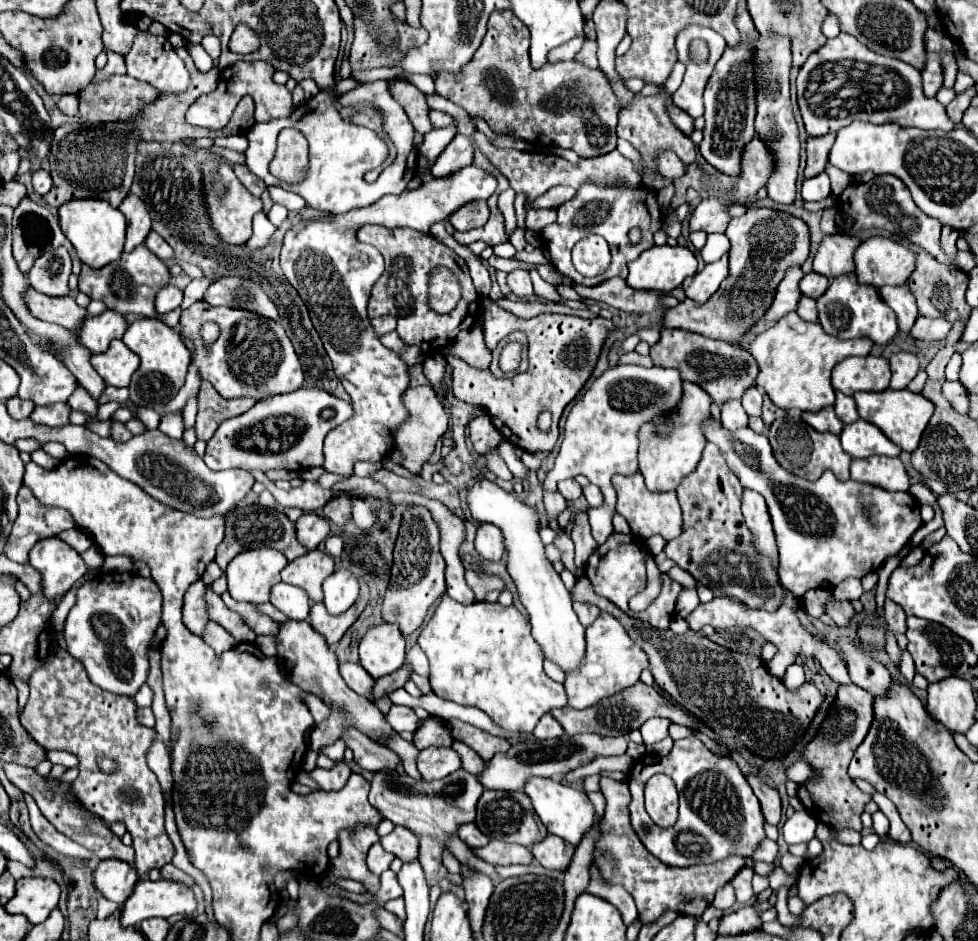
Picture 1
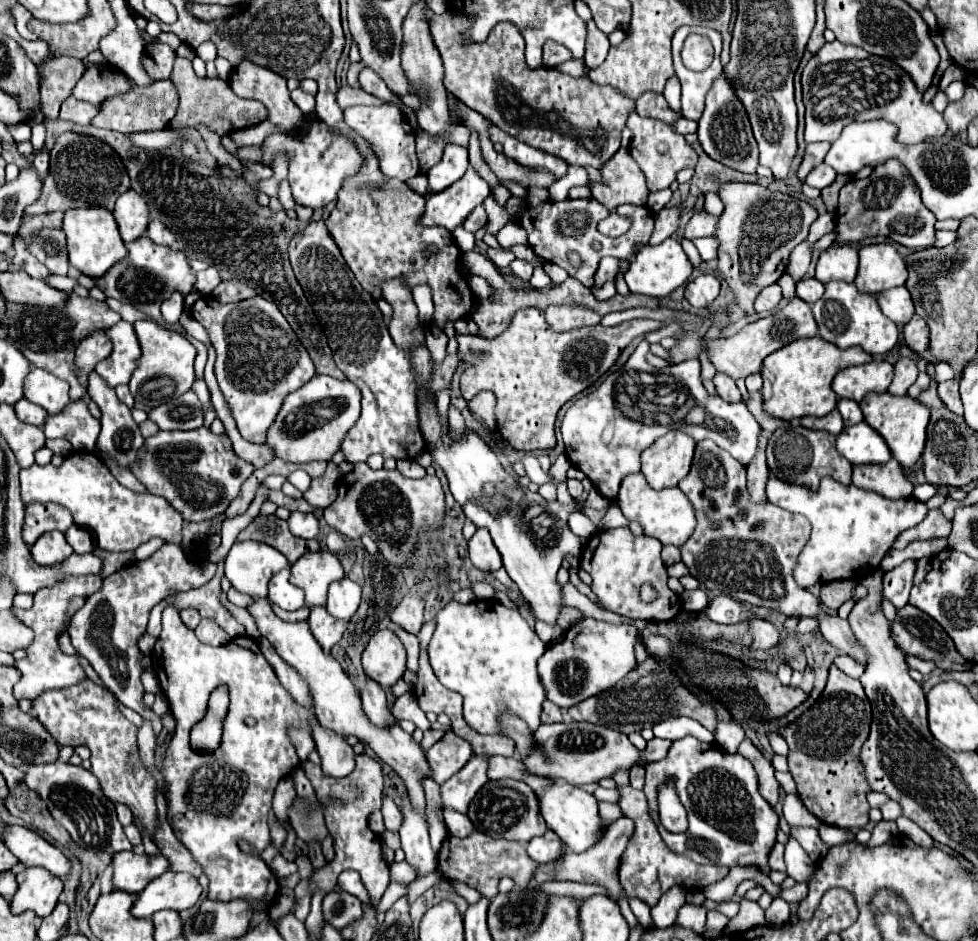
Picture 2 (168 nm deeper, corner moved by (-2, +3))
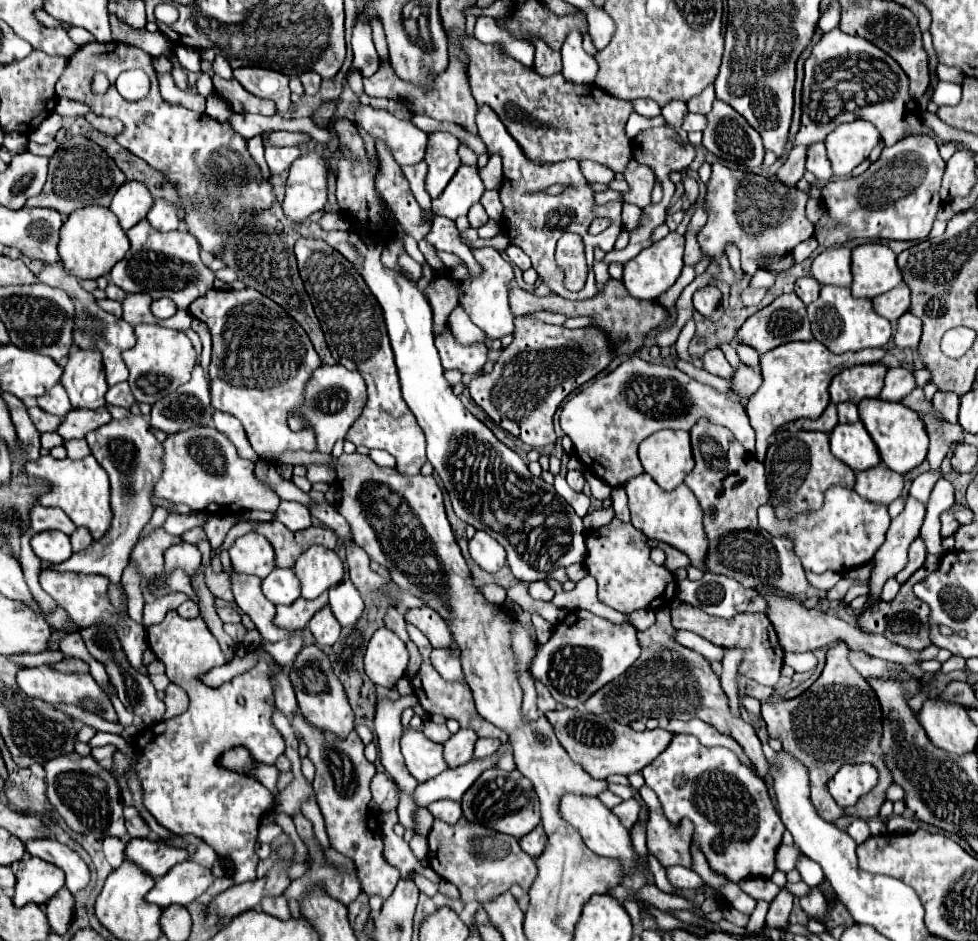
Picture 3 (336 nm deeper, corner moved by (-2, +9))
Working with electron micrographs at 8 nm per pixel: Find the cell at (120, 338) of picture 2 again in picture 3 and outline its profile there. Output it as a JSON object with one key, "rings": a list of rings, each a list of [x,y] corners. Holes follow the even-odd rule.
{"rings":[[[48,265],[40,271],[38,279],[50,287],[56,287],[56,289],[62,289],[68,293],[68,297],[74,301],[74,307],[76,307],[76,317],[74,317],[74,333],[72,333],[72,341],[76,347],[80,349],[90,349],[90,351],[100,351],[102,357],[104,357],[104,369],[106,369],[106,381],[108,385],[116,385],[120,381],[126,381],[128,379],[128,369],[124,365],[124,359],[122,359],[122,351],[132,347],[136,343],[136,337],[134,337],[134,327],[130,323],[126,323],[124,319],[118,319],[114,317],[112,313],[106,313],[104,309],[98,307],[96,299],[92,293],[84,291],[82,285],[78,283],[76,277],[68,275],[64,271],[62,265]]]}

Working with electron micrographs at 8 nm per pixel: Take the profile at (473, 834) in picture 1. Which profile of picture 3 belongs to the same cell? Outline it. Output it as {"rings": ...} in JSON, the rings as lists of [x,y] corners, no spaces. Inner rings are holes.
{"rings":[[[442,799],[442,801],[430,803],[430,805],[428,805],[428,811],[430,811],[436,819],[442,819],[442,821],[448,823],[448,825],[454,825],[454,821],[458,821],[458,819],[462,817],[460,803],[458,803],[458,801],[450,801],[450,799]]]}

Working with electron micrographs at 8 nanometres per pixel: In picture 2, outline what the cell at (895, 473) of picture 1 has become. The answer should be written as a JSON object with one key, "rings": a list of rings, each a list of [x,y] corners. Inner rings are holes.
{"rings":[[[890,459],[884,465],[854,467],[852,483],[862,489],[872,489],[888,499],[910,497],[914,491],[912,481],[904,475],[904,471],[896,459]]]}

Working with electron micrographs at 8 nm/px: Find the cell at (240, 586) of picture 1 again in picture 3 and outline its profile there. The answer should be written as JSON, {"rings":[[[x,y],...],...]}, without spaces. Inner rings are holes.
{"rings":[[[248,533],[238,537],[228,549],[232,567],[236,573],[256,575],[264,579],[274,569],[274,549],[260,533]]]}

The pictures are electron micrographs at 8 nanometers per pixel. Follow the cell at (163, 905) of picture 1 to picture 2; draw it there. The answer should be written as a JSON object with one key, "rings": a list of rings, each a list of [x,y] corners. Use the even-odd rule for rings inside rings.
{"rings":[[[166,871],[144,887],[144,891],[136,897],[130,913],[138,919],[148,919],[152,913],[162,909],[184,911],[196,905],[200,893],[202,887],[194,875]]]}

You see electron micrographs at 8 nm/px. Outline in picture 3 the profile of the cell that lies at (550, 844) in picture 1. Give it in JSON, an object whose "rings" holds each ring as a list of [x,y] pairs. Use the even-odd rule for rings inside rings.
{"rings":[[[538,825],[536,829],[532,829],[528,835],[524,835],[520,839],[520,847],[530,855],[530,857],[538,857],[544,847],[546,847],[546,833],[542,829],[542,825]]]}

